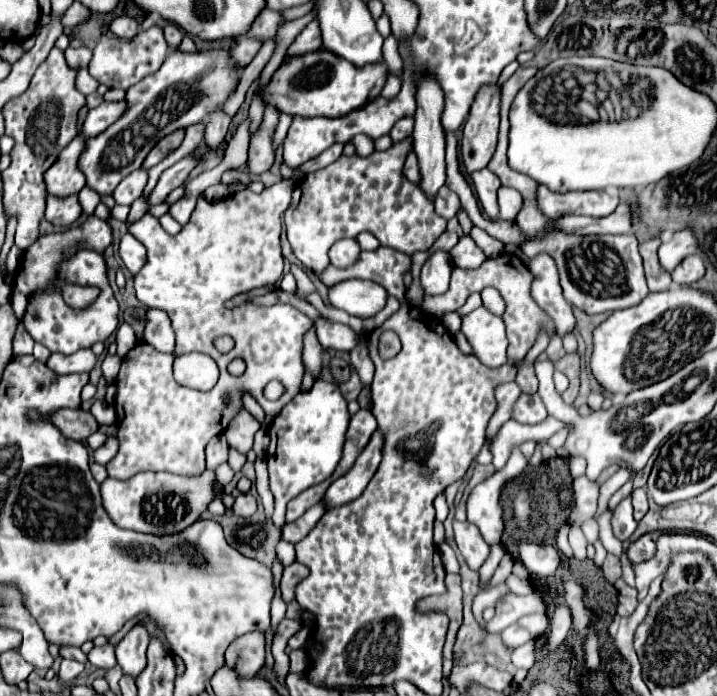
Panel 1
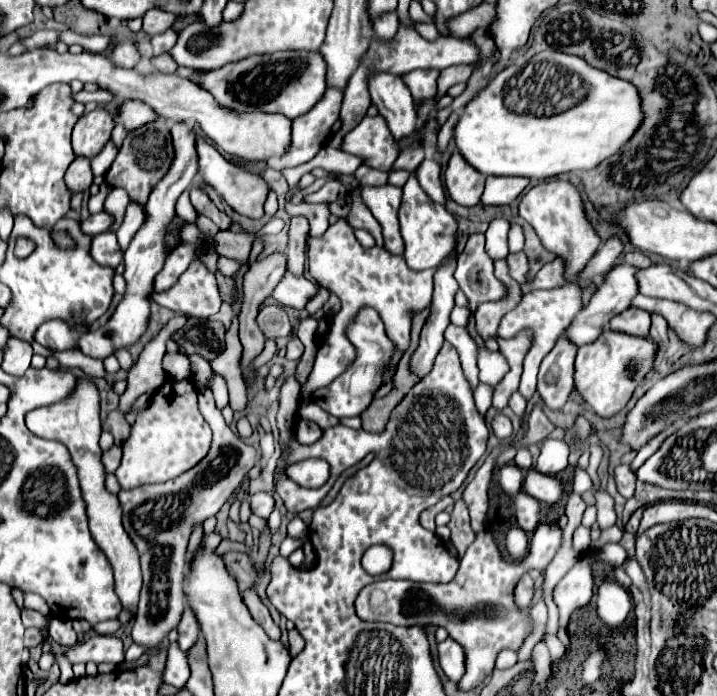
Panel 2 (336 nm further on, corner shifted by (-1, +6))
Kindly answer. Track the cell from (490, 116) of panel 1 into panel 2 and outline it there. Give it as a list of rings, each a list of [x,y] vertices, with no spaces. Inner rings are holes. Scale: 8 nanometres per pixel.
[[[453,152],[449,166],[445,170],[445,188],[449,196],[461,206],[475,206],[481,200],[485,186],[485,176],[473,170],[459,152]]]

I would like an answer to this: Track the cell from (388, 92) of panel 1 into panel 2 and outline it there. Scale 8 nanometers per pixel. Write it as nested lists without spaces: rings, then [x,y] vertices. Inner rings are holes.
[[[393,12],[393,16],[385,16],[377,22],[373,22],[373,30],[375,30],[375,38],[379,38],[381,42],[389,42],[397,36],[397,30],[399,30],[399,20],[397,20],[397,14]]]

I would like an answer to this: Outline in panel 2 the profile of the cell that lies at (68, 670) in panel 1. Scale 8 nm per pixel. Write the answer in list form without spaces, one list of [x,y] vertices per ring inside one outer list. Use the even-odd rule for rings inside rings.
[[[53,618],[51,628],[49,628],[49,636],[51,636],[51,640],[55,640],[61,646],[75,646],[77,644],[77,632],[73,630],[71,620]]]

